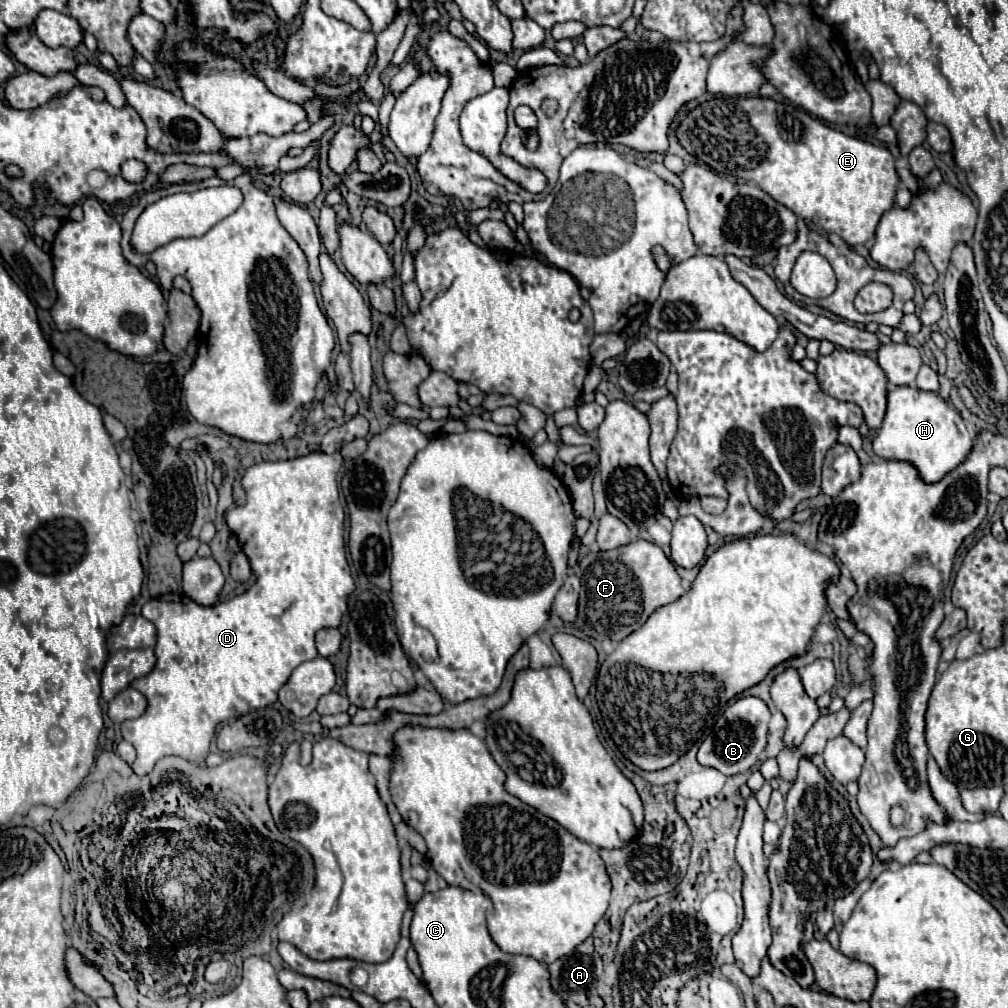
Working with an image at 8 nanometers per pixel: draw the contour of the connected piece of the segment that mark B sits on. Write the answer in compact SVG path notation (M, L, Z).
M740 697L730 707L726 707L722 719L714 725L714 731L702 741L698 749L698 763L704 767L714 767L724 775L736 775L748 771L760 761L760 753L766 747L770 711L766 703L758 697Z

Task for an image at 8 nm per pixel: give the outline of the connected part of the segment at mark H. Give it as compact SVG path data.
M890 387L888 411L886 411L882 427L878 429L878 433L874 437L874 453L878 457L888 459L888 461L908 461L910 465L916 467L916 471L924 483L936 483L968 457L968 453L972 451L972 443L974 441L972 441L960 413L956 409L952 409L940 395L926 393L918 387Z

